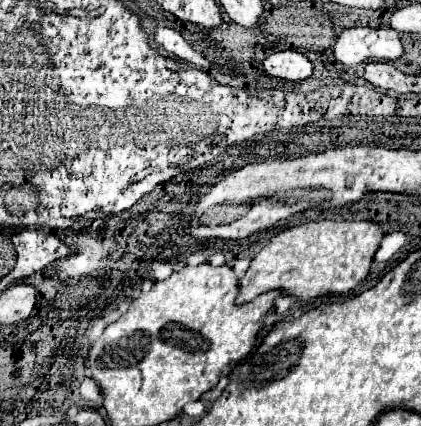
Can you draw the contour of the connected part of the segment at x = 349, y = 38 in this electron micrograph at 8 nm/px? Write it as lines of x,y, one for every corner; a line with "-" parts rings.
345,28
333,46
333,56
345,66
369,60
397,60
403,54
399,34
393,28

